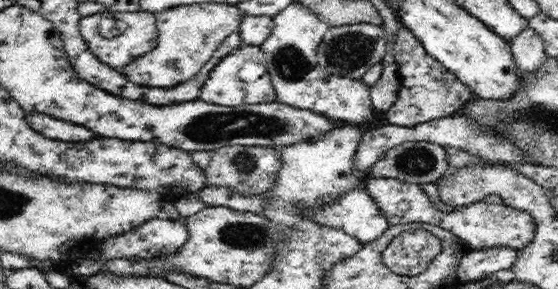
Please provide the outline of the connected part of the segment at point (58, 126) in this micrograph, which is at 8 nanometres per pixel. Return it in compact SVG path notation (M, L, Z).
M28 114L27 120L38 133L56 141L92 141L94 133L72 122L50 118L44 114Z

